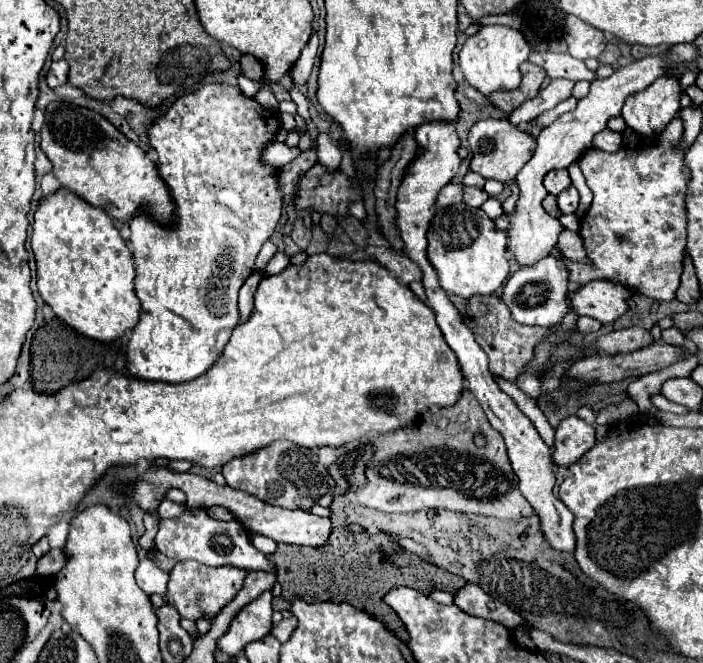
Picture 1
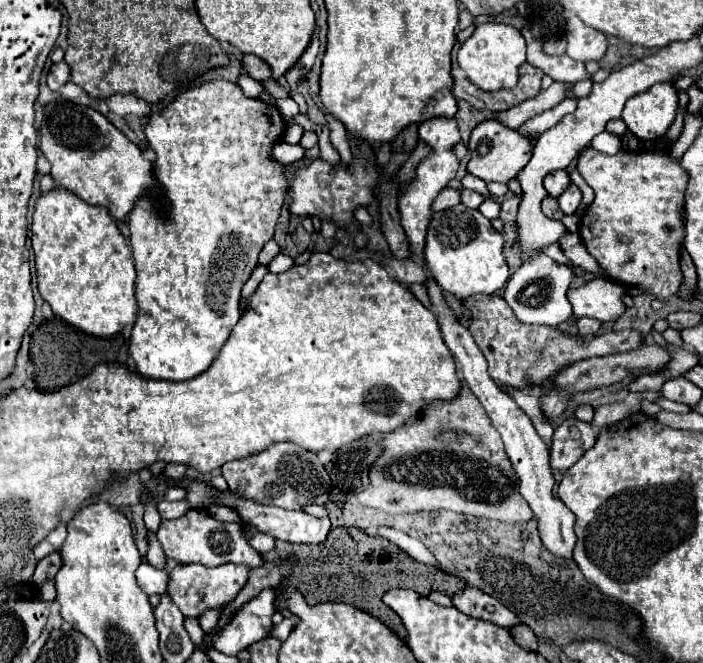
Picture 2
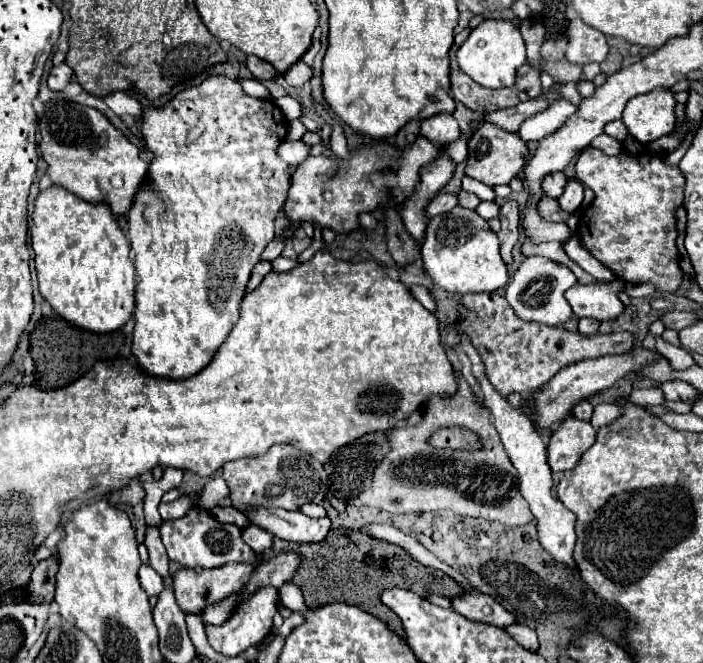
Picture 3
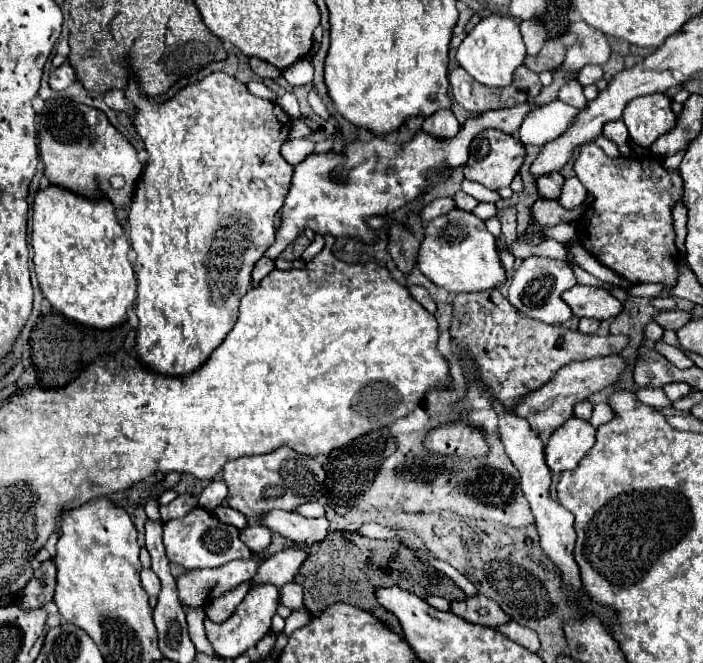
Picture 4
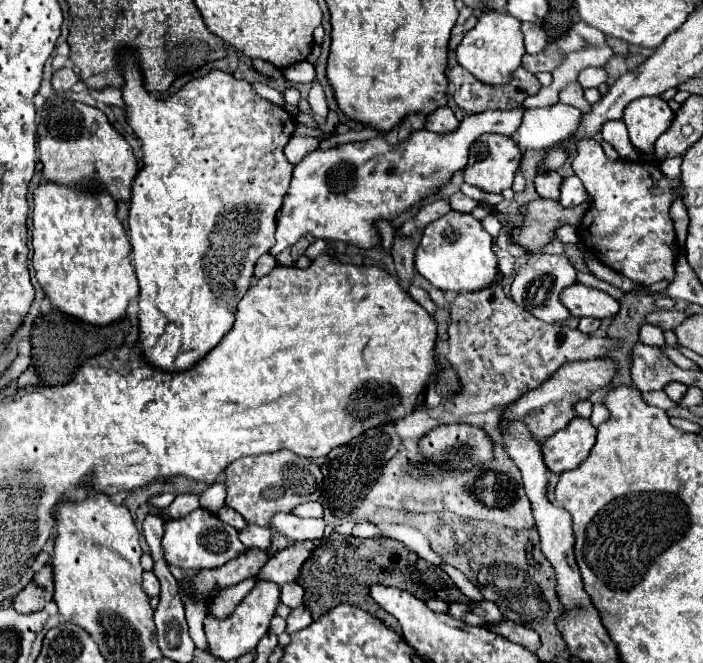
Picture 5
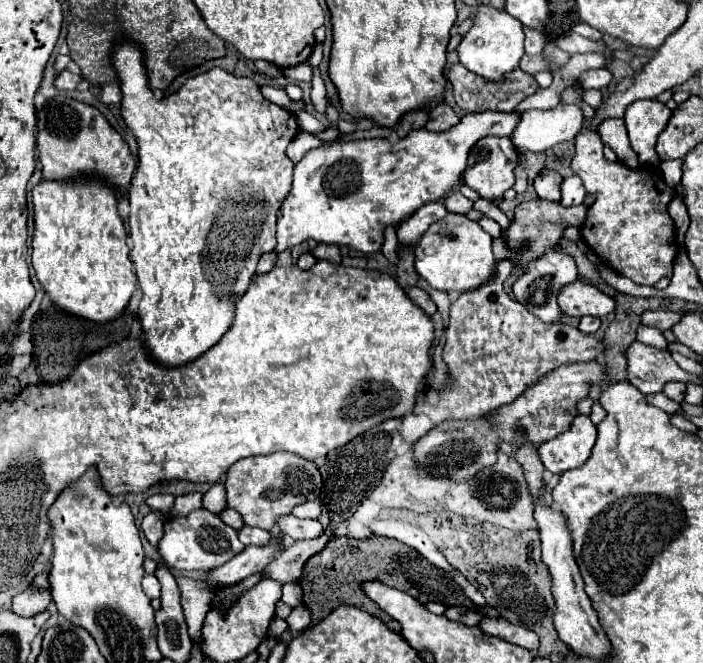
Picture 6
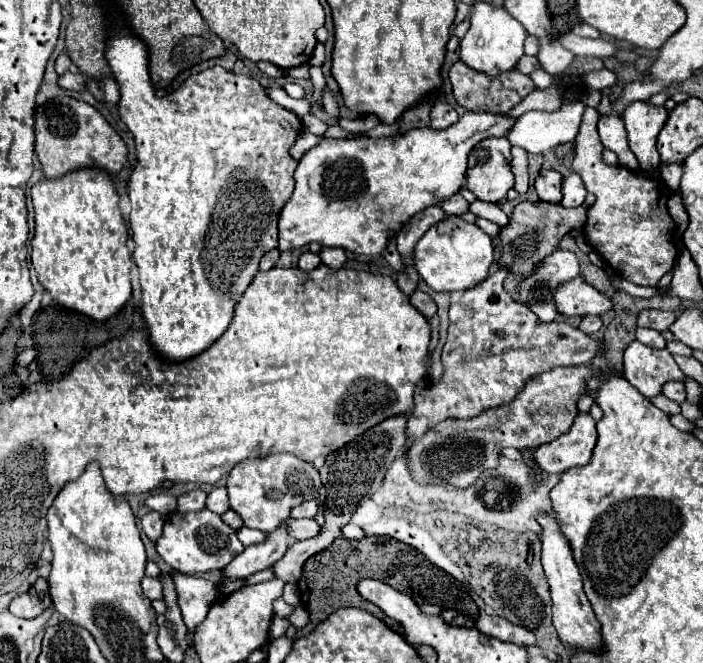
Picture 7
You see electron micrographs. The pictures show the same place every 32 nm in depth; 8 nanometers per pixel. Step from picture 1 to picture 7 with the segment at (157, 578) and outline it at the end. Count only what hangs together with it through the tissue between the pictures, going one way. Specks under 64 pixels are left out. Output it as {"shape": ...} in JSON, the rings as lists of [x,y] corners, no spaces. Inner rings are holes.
{"shape":[[[144,576],[142,578],[142,590],[144,590],[146,598],[150,598],[150,600],[162,600],[162,584],[156,578]]]}

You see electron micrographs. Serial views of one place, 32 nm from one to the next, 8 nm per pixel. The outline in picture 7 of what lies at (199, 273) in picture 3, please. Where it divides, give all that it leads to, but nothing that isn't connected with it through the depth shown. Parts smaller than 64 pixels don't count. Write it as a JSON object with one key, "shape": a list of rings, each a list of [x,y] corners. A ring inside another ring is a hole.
{"shape":[[[106,14],[110,18],[110,30],[108,30],[108,38],[106,38],[106,62],[110,64],[112,76],[120,88],[120,102],[118,102],[118,114],[122,118],[122,122],[128,126],[128,130],[134,134],[134,142],[136,142],[136,168],[130,174],[128,180],[128,196],[132,202],[132,212],[130,212],[130,228],[132,228],[132,240],[136,242],[136,248],[132,252],[134,262],[138,264],[140,270],[140,284],[142,284],[142,316],[146,320],[146,330],[150,336],[152,346],[158,350],[158,354],[162,354],[166,360],[186,360],[192,358],[196,354],[200,354],[202,350],[206,350],[214,340],[218,340],[232,316],[234,316],[234,306],[240,300],[242,292],[248,288],[248,284],[254,280],[254,274],[258,272],[258,262],[260,258],[270,252],[272,248],[278,246],[278,218],[280,212],[284,208],[284,204],[290,200],[292,192],[294,192],[294,172],[298,168],[298,160],[290,154],[290,148],[294,146],[294,142],[298,140],[298,134],[302,132],[302,120],[286,110],[284,106],[276,104],[268,94],[266,88],[252,76],[246,74],[234,74],[224,70],[222,66],[214,66],[208,70],[202,70],[198,74],[192,74],[178,90],[174,90],[172,94],[162,94],[158,96],[158,90],[154,88],[152,80],[150,80],[150,70],[148,70],[148,62],[150,62],[150,52],[144,40],[140,40],[138,36],[134,36],[134,32],[130,32],[128,22],[124,20],[124,16],[120,14]]]}

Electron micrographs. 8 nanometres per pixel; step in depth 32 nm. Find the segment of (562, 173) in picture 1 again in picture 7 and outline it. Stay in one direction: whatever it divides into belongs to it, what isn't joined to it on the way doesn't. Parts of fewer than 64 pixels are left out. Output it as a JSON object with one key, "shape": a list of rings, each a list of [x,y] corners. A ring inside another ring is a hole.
{"shape":[[[542,168],[538,172],[534,186],[536,186],[536,192],[542,202],[558,204],[562,200],[562,174],[558,174],[556,170]]]}

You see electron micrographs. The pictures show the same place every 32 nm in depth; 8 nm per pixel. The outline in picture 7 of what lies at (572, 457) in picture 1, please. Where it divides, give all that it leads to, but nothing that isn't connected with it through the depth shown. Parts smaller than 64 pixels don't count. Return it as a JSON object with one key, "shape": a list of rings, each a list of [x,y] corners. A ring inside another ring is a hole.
{"shape":[[[580,412],[572,428],[556,440],[534,450],[534,462],[550,474],[560,474],[568,468],[588,464],[596,446],[596,422],[590,414]]]}

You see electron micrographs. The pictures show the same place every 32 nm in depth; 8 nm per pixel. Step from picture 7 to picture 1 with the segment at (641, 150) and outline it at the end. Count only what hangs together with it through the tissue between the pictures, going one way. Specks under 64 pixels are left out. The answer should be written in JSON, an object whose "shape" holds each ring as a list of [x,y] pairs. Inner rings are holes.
{"shape":[[[674,76],[658,78],[650,88],[626,98],[622,118],[644,138],[656,138],[680,110],[682,88]]]}

